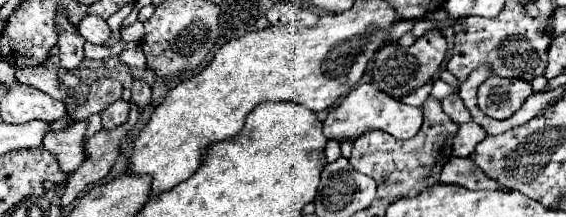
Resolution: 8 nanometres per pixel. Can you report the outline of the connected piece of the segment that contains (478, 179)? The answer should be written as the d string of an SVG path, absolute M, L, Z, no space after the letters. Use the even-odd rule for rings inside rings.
M453 157L445 165L445 169L441 173L441 183L461 185L461 187L467 187L471 191L499 189L497 181L485 177L485 173L481 173L481 169L477 169L477 165L473 165L471 159L459 159L459 157Z

